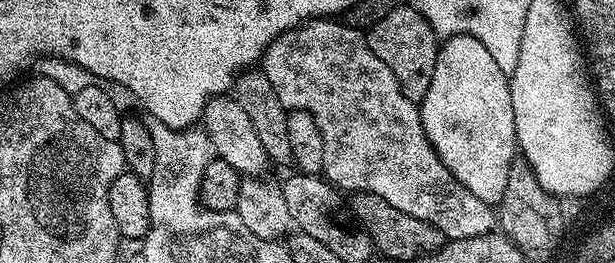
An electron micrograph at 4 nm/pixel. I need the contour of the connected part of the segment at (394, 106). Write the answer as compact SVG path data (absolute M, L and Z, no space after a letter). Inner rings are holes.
M315 19L297 25L266 48L260 71L268 83L272 83L287 111L308 111L308 115L316 119L316 127L320 127L320 135L324 135L322 173L335 190L351 189L350 193L354 195L378 195L404 214L438 228L451 241L479 237L495 228L495 206L484 199L476 199L476 195L472 195L472 191L468 191L468 187L460 184L452 171L444 167L424 131L419 106L400 91L400 83L396 83L396 75L388 71L388 66L372 55L372 47L368 47L363 30L354 29L338 19Z

